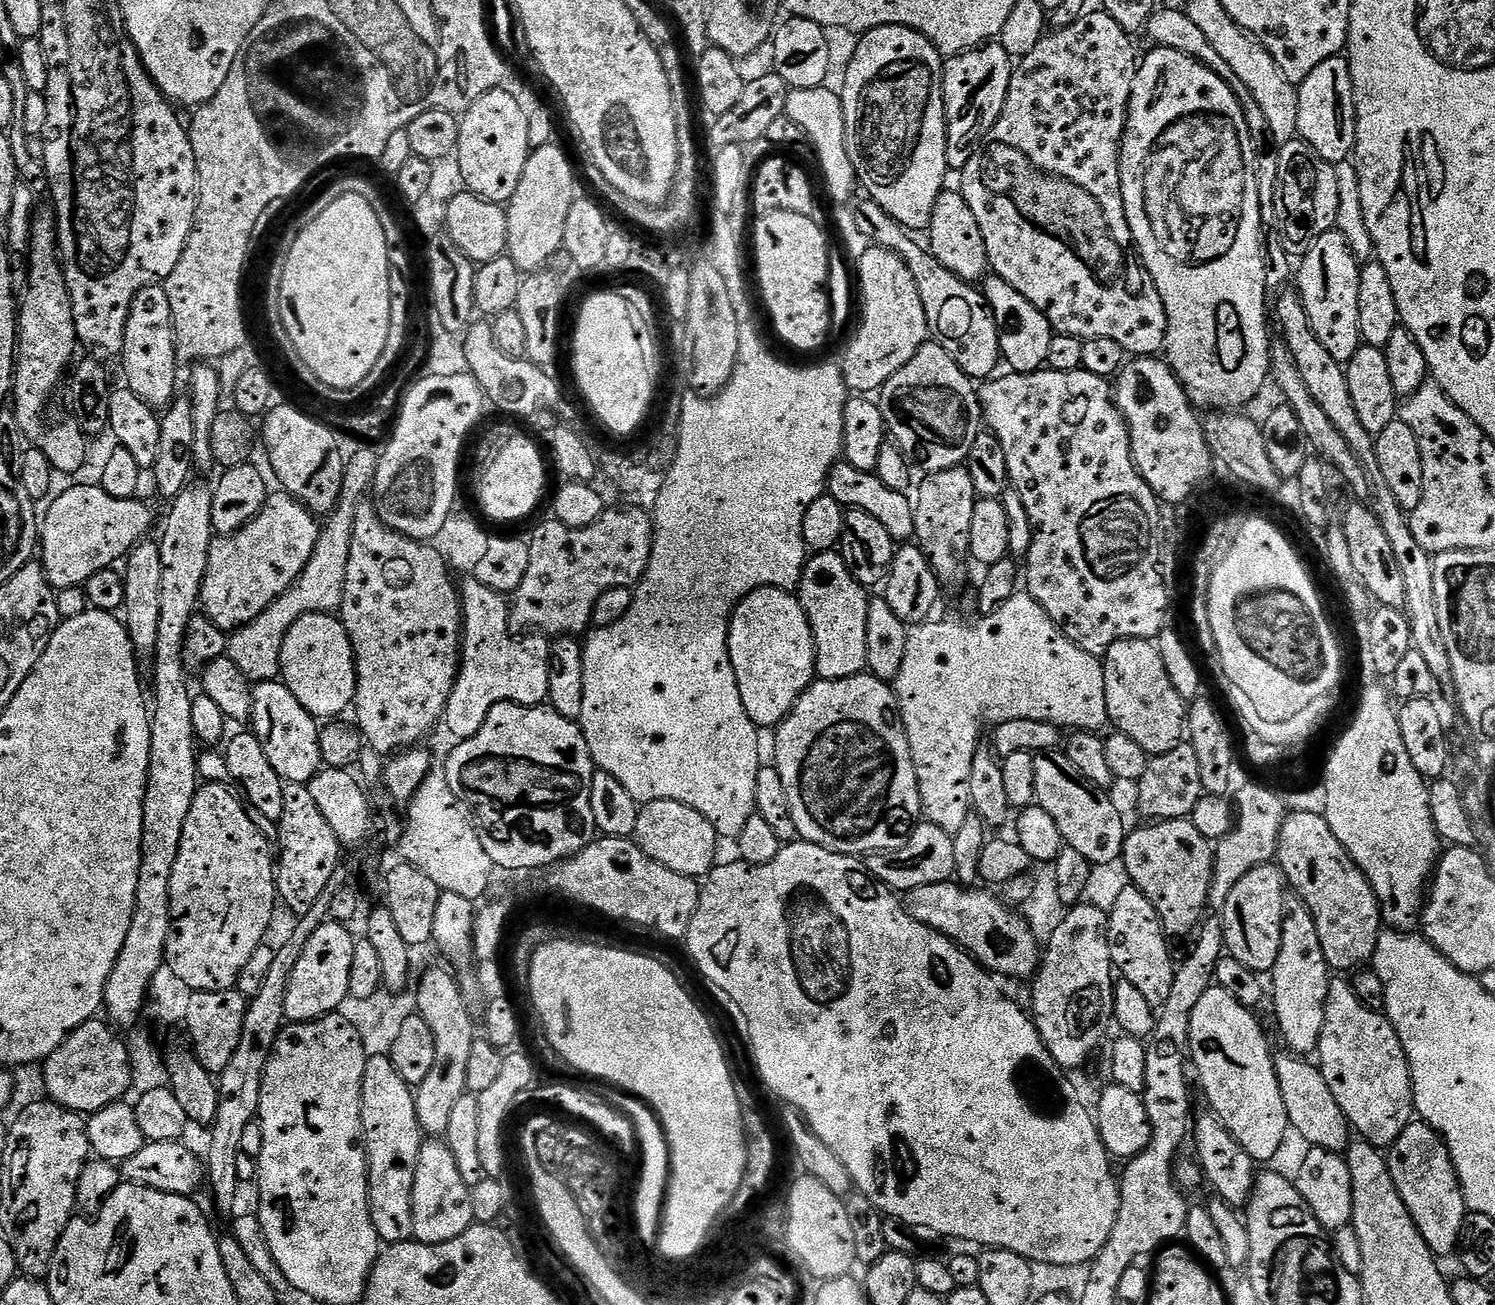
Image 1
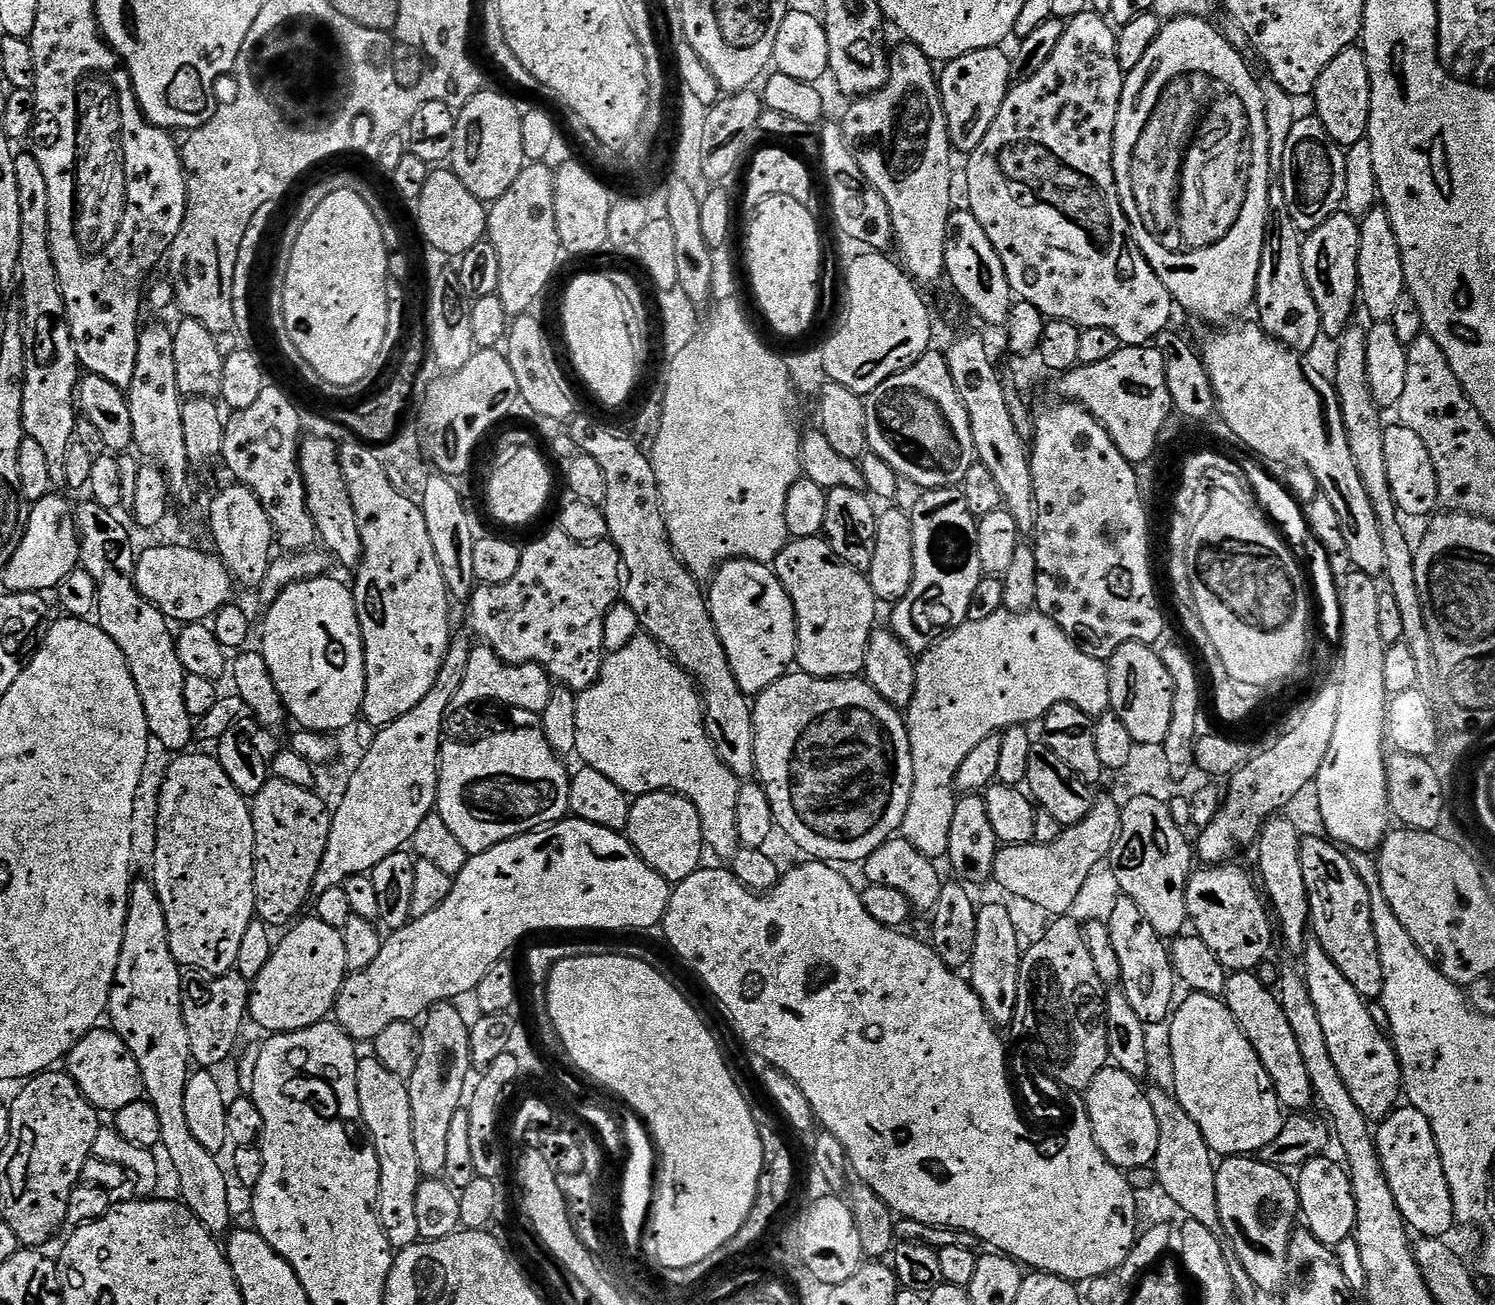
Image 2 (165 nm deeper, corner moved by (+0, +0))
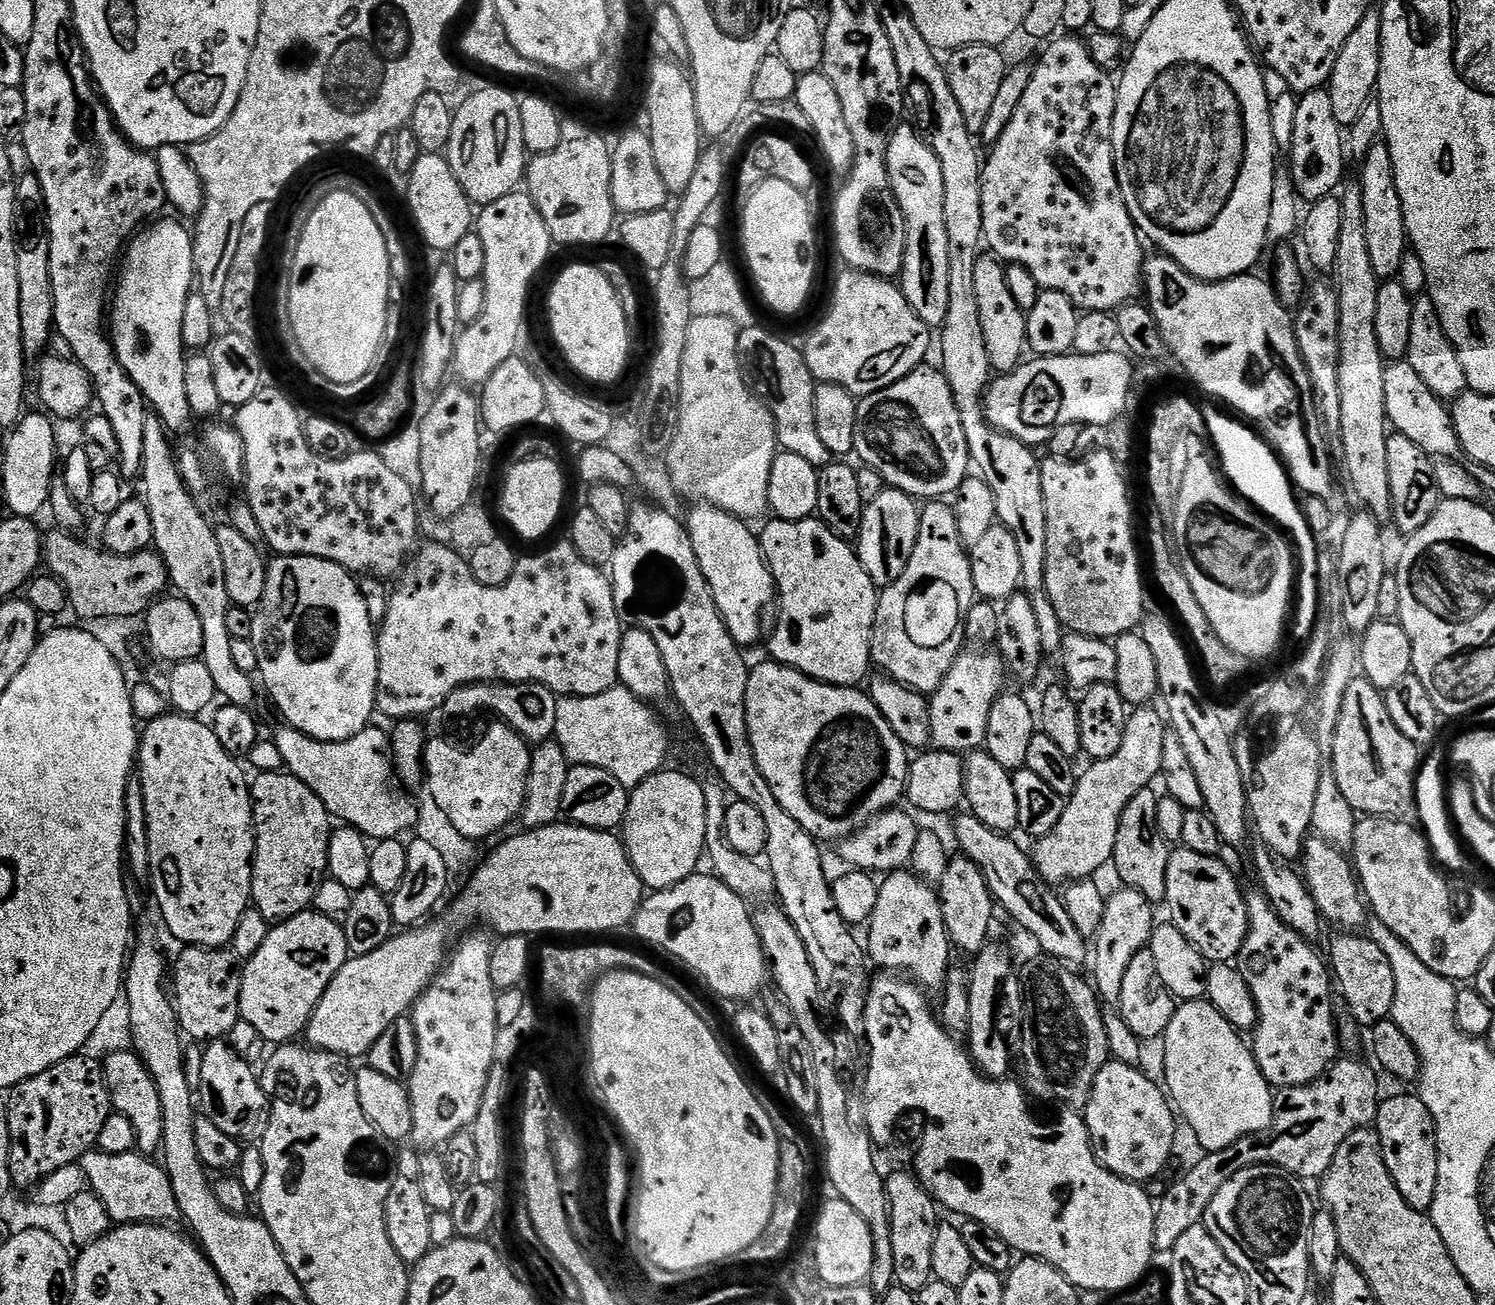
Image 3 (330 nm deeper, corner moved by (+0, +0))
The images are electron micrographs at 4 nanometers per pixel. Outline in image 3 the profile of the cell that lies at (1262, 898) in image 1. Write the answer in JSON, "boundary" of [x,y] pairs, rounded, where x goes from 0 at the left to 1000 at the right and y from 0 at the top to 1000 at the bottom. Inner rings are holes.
{"boundary":[[[787,648],[782,652],[781,654],[781,666],[780,667],[780,685],[779,690],[780,693],[781,693],[781,702],[781,704],[785,710],[786,710],[791,716],[792,716],[795,722],[805,732],[805,735],[810,737],[811,739],[820,739],[826,736],[827,733],[829,730],[829,726],[832,724],[832,719],[835,715],[835,696],[833,693],[833,686],[830,684],[829,679],[827,676],[827,671],[818,662],[818,658],[812,656],[805,656],[804,654],[799,654],[799,651],[793,650],[791,648]]]}

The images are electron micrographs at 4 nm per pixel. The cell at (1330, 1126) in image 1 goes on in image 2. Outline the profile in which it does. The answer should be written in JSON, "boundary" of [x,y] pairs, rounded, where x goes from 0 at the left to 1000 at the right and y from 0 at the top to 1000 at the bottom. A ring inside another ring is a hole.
{"boundary":[[[839,744],[825,745],[822,747],[817,766],[825,777],[829,789],[833,792],[836,802],[839,802],[847,823],[849,823],[857,847],[862,851],[877,850],[875,848],[878,848],[879,841],[876,823],[874,823],[874,814],[868,805],[866,789],[864,788],[860,780],[860,774],[858,774],[853,759],[843,751]]]}

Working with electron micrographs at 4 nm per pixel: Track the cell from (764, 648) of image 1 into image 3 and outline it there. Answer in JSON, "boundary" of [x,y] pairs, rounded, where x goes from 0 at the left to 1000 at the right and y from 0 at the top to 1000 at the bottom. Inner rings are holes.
{"boundary":[[[468,385],[460,392],[459,404],[460,411],[464,418],[464,425],[467,428],[467,434],[472,443],[474,451],[479,462],[479,467],[487,481],[487,485],[491,489],[491,492],[496,495],[503,493],[508,487],[508,471],[514,466],[514,462],[517,462],[519,457],[519,449],[516,447],[516,441],[511,425],[508,421],[508,415],[505,407],[502,408],[501,402],[496,396],[490,395],[482,389],[473,385]]]}

